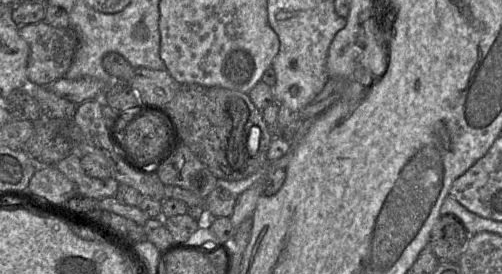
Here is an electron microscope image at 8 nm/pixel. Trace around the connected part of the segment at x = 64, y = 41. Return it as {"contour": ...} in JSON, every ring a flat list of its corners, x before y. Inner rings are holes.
{"contour":[[43,21,18,27,20,36,28,43,30,49,27,62,28,84,50,86,64,77,71,66,78,46,78,36,75,30,71,27,56,28]]}

